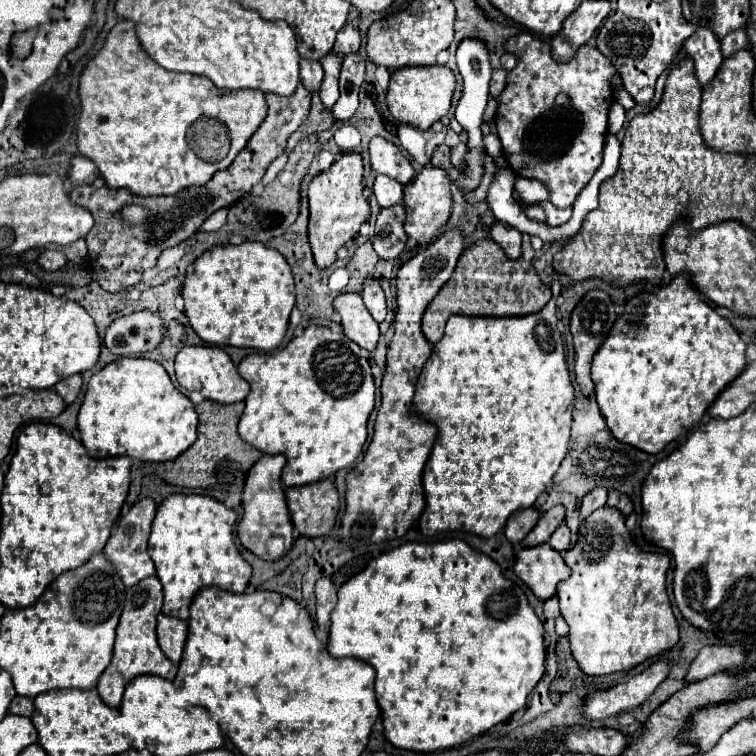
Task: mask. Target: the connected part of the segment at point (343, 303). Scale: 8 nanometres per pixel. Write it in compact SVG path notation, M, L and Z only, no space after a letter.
M342 293L334 299L334 309L342 315L342 331L348 339L366 351L378 343L378 323L368 313L360 293Z

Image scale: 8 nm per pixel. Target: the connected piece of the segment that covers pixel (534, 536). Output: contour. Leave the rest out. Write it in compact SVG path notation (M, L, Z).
M556 505L550 511L546 511L540 517L540 521L536 523L536 527L528 533L528 537L524 537L522 547L536 547L540 543L546 543L550 539L550 535L556 531L556 527L564 523L564 515L566 515L566 511L562 505Z

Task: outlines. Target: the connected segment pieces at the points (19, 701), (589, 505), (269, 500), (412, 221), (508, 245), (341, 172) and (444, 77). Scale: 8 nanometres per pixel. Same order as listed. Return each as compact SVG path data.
M16 697L10 705L10 713L12 715L22 715L22 717L30 717L34 713L34 703L30 697Z
M604 487L592 489L592 491L580 501L580 517L586 519L592 511L600 509L600 507L606 503L606 495L608 495L608 491L606 491Z
M262 455L260 461L256 461L256 465L248 471L248 477L244 481L244 491L242 491L242 507L244 507L244 515L238 523L236 535L242 543L242 547L246 547L250 553L254 553L260 559L270 559L270 555L266 553L266 535L270 537L284 537L286 541L286 549L292 547L292 521L290 521L290 513L288 513L288 505L286 505L286 497L284 497L284 487L280 483L280 475L282 469L286 465L286 457L284 455Z
M422 167L412 181L408 181L408 185L404 187L404 211L406 211L406 221L404 221L404 229L408 233L408 237L414 237L420 245L428 245L430 241L434 241L434 237L442 231L442 227L446 225L450 211L452 211L452 195L450 195L450 179L446 175L444 169L438 167Z
M496 221L490 227L490 235L504 249L508 259L520 259L520 255L522 255L522 233L518 229Z
M342 153L338 161L330 165L330 169L322 171L310 181L308 187L308 203L310 203L310 219L308 219L308 241L314 253L314 263L320 269L330 267L338 257L336 251L352 241L364 221L370 217L368 201L364 199L364 183L362 183L362 157L358 153Z
M446 65L404 67L392 73L390 87L386 91L386 101L394 119L424 131L450 111L454 89L456 89L456 79L454 79L454 73Z

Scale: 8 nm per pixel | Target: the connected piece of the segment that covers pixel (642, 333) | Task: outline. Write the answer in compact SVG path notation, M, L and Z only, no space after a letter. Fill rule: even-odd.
M678 275L672 279L670 285L666 287L644 287L636 297L628 299L626 305L624 305L624 313L616 319L608 339L604 341L604 345L598 349L596 357L594 357L594 363L592 363L592 381L596 385L596 401L598 401L598 407L600 407L600 413L602 417L606 419L606 425L612 433L612 437L618 437L618 441L624 441L644 453L660 453L668 443L672 443L674 439L678 437L684 437L690 433L690 429L700 423L700 419L704 417L704 413L708 411L708 407L716 401L716 397L722 393L722 389L726 389L742 371L744 371L744 365L746 365L746 343L742 341L742 337L738 335L738 331L724 319L716 313L714 307L710 307L702 297L700 293L692 287L690 283L690 277L688 275Z

